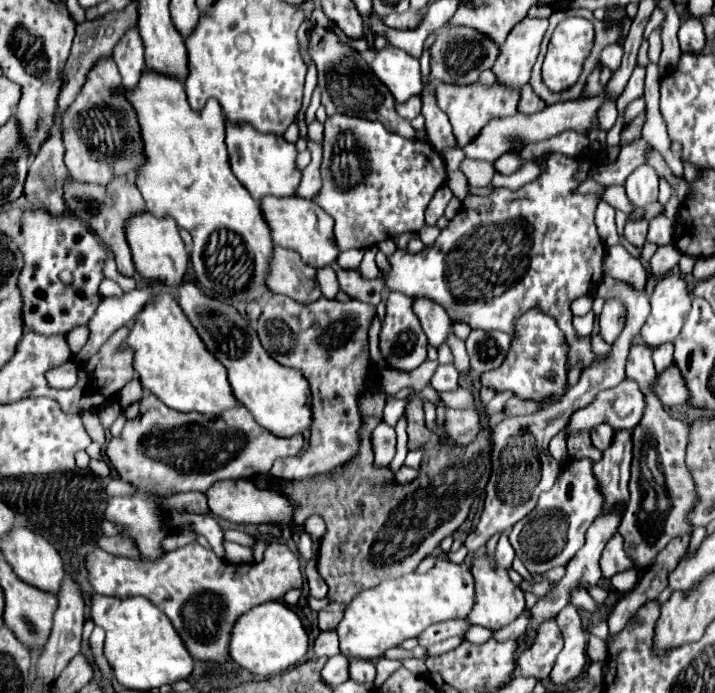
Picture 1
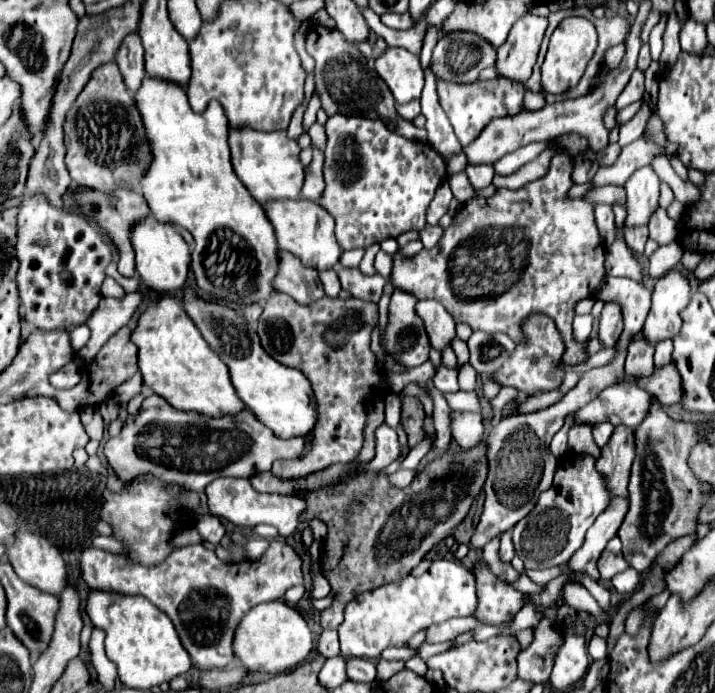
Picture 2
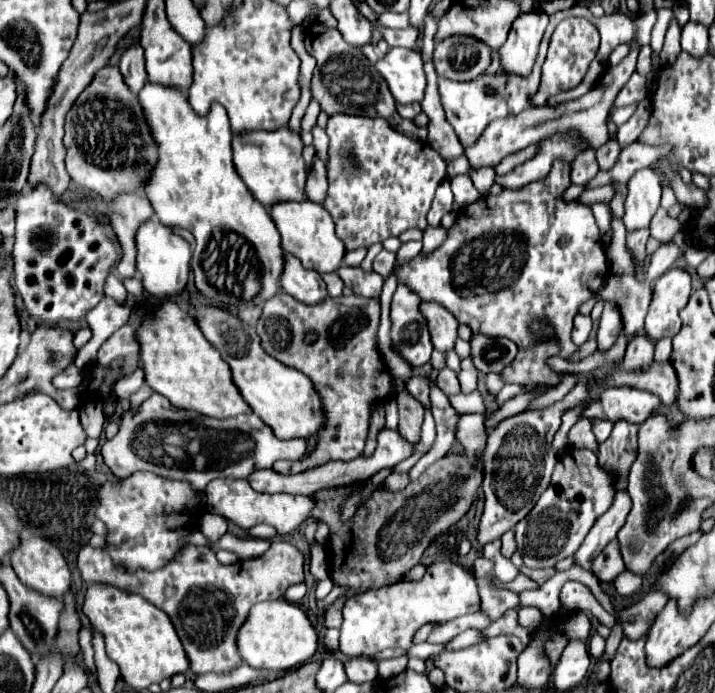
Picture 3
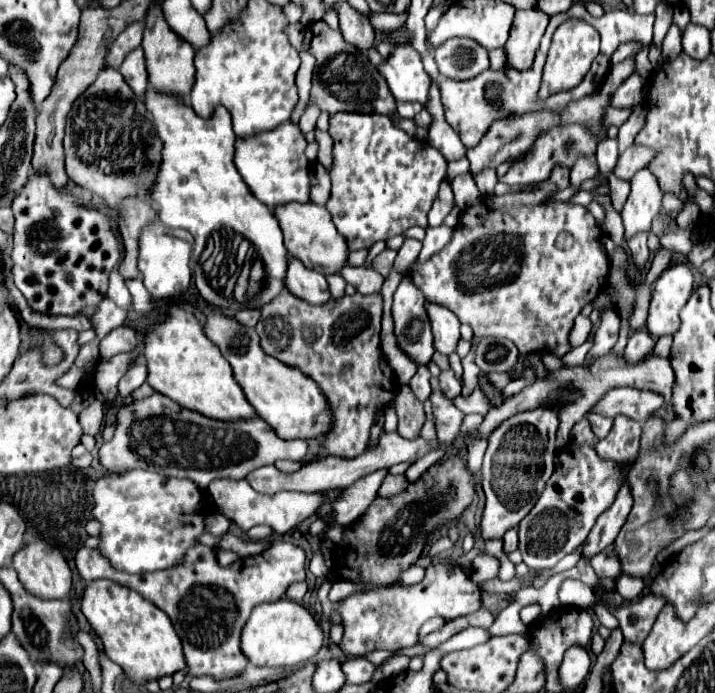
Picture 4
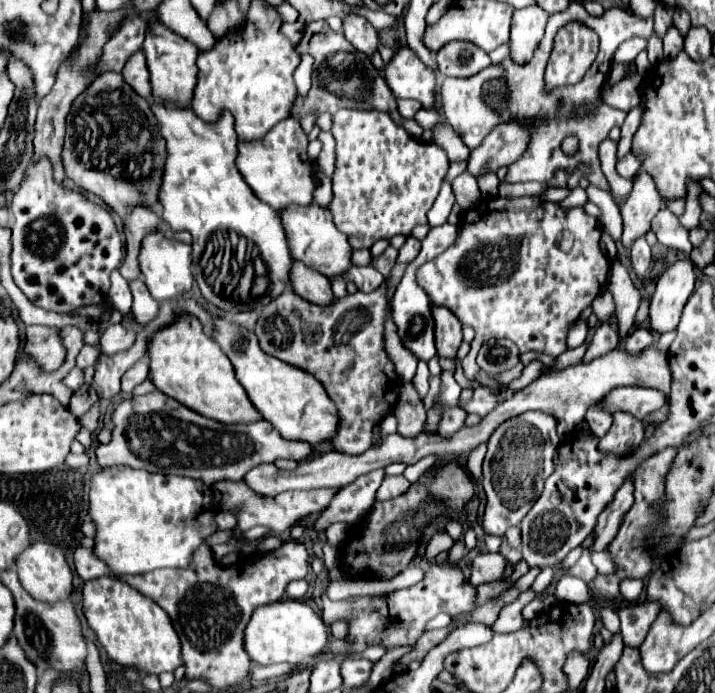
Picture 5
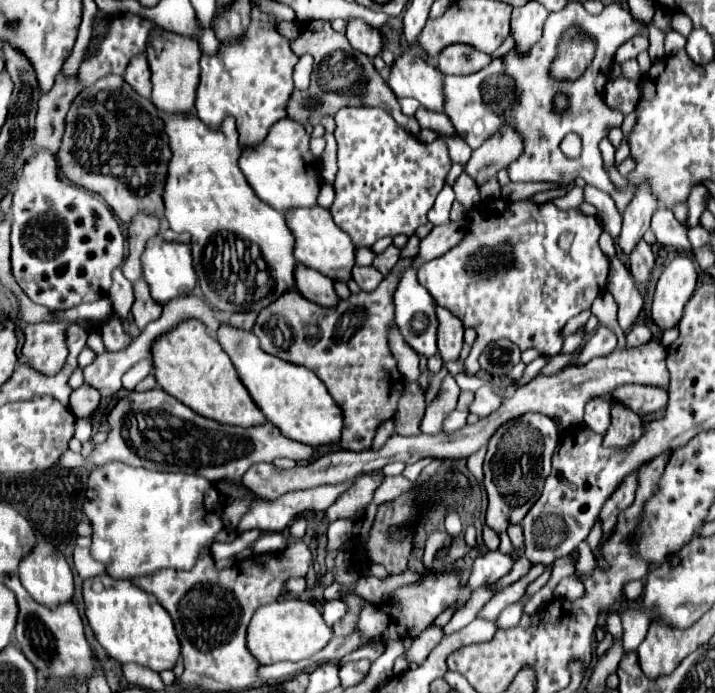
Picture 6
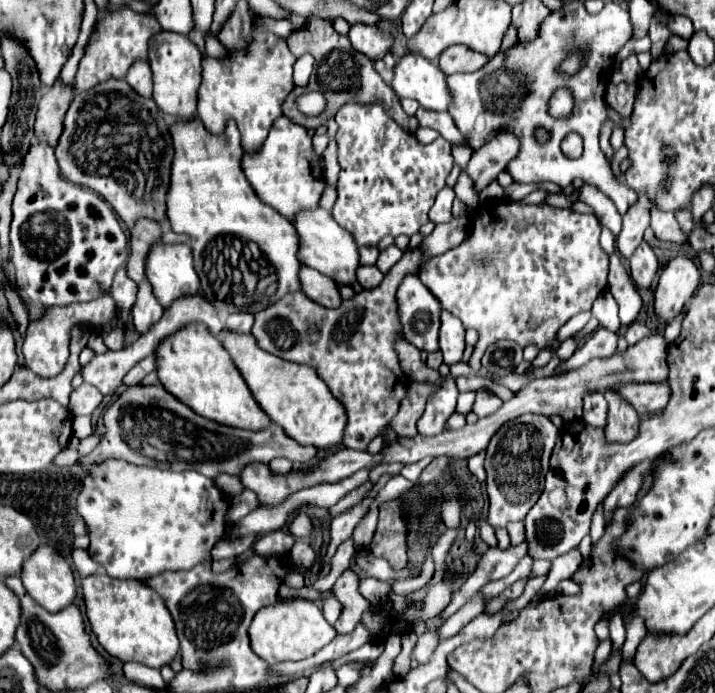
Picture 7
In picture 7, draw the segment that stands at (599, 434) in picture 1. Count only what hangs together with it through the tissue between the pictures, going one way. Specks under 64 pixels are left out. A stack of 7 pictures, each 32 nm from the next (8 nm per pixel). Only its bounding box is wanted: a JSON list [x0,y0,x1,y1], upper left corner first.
[582,392,608,426]

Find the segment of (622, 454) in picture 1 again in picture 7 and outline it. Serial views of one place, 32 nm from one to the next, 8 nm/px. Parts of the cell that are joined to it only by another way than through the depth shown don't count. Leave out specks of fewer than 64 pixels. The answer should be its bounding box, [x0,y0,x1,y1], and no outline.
[604,388,638,442]

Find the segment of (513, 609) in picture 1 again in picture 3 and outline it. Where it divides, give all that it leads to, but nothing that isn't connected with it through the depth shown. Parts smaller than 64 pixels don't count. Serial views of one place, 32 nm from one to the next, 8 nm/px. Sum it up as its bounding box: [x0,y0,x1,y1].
[478,530,518,620]

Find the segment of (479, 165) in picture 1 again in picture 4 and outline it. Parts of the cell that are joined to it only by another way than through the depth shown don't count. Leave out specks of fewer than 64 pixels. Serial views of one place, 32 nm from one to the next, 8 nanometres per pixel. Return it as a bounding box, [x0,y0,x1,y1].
[474,168,498,198]

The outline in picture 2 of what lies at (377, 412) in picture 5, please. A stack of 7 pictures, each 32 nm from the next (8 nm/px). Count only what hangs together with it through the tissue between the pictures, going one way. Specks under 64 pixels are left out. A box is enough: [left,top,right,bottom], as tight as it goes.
[258,292,388,478]

